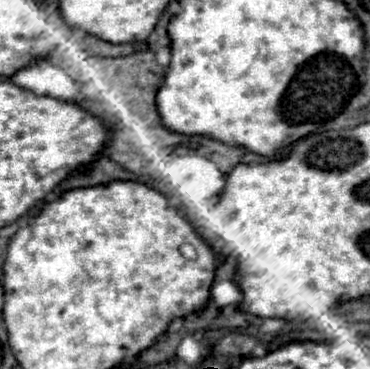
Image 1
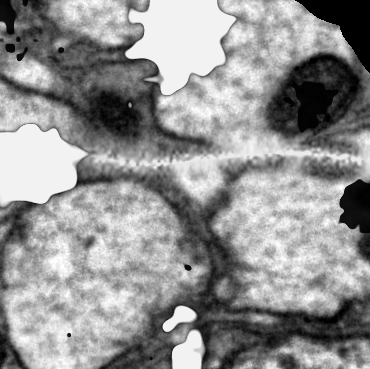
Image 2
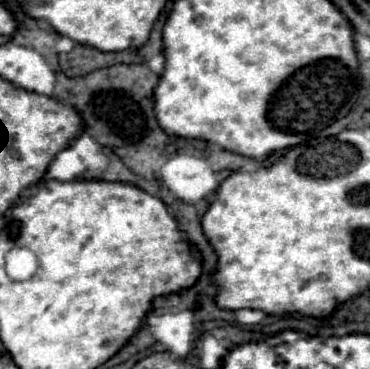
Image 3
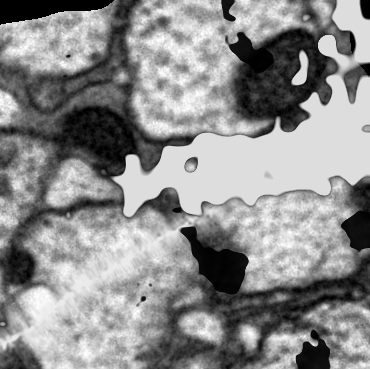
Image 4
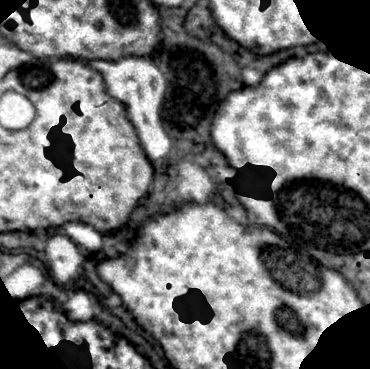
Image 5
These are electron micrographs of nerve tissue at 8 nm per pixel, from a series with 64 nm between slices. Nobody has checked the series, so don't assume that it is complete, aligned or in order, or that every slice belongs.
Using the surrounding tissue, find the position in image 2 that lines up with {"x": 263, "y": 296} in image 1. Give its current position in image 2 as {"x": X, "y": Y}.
{"x": 263, "y": 292}

